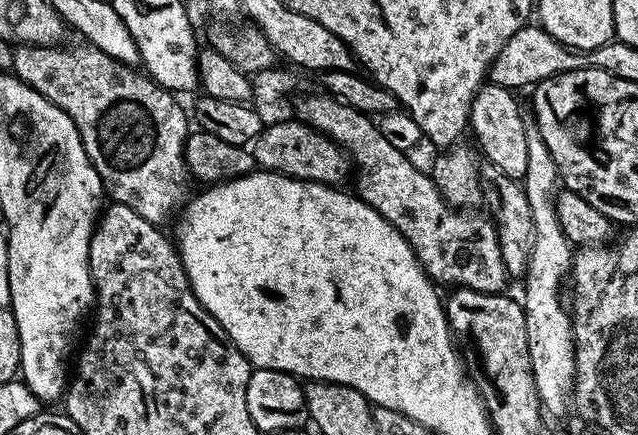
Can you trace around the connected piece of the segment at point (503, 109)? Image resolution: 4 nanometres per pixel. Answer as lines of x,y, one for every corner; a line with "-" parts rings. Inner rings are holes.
488,81
478,89
474,101
470,105
468,122
470,131
476,134
475,142
478,151
485,160
492,162
495,170
501,171
506,177
520,181
526,173
529,164
530,145
528,137
530,127
524,124
524,115
520,112
520,103
515,99
513,92
507,87

